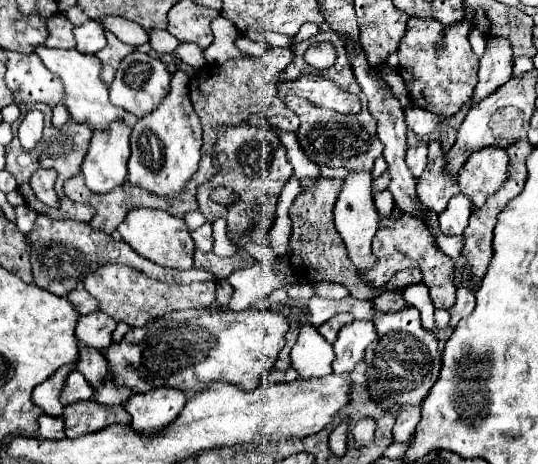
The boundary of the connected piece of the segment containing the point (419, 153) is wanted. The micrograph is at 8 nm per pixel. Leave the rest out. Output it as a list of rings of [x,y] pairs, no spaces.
[[[414,145],[406,153],[406,165],[412,175],[418,179],[426,167],[426,145]]]

